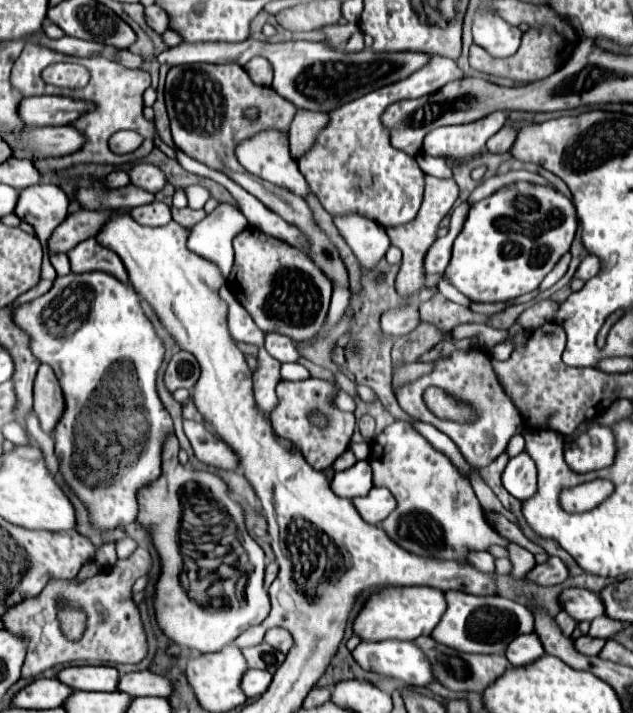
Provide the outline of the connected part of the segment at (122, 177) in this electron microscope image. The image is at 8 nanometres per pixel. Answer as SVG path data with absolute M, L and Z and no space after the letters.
M113 171L107 177L103 177L105 187L125 187L129 183L129 175L125 171Z

